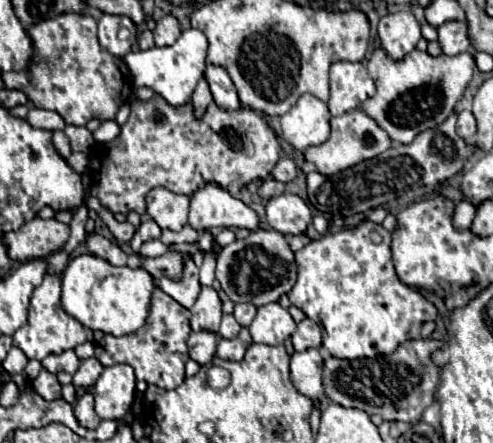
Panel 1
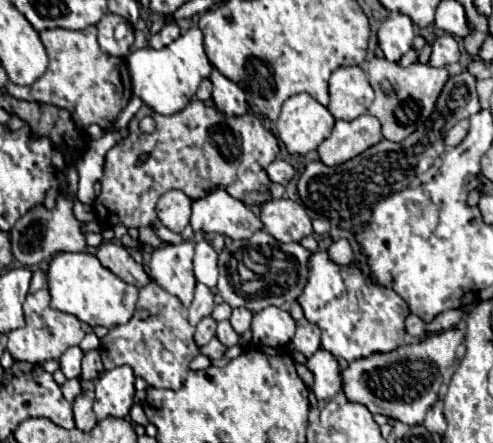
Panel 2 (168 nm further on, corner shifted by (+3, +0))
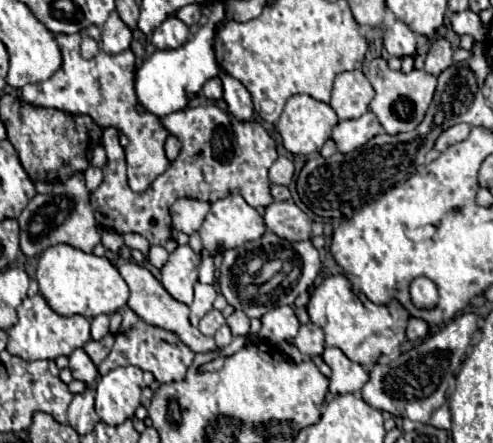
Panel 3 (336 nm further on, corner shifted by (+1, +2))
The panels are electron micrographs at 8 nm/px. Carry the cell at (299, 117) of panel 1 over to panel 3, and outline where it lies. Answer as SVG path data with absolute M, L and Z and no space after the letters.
M292 95L286 101L286 107L276 123L278 133L282 135L284 147L294 153L294 155L310 155L310 153L320 153L322 145L332 137L332 129L336 127L338 117L334 109L322 101L312 99L310 95Z

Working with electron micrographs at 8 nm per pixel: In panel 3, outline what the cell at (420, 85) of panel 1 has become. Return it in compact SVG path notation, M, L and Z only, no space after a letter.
M374 59L368 65L368 81L372 83L372 87L376 91L376 95L370 103L370 109L374 111L374 115L378 117L380 125L384 127L384 131L388 135L414 131L422 123L426 109L432 101L434 89L436 89L436 77L434 75L428 75L424 71L418 71L418 69L410 71L408 75L402 71L392 71L392 69L388 69L384 59Z

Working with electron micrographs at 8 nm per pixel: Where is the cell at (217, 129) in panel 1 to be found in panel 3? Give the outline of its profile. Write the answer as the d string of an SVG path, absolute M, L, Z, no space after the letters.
M198 105L174 111L160 119L162 125L182 141L180 157L156 177L156 181L144 193L132 193L126 181L124 169L124 147L120 145L120 135L114 127L104 129L102 145L108 155L104 167L102 185L90 193L92 209L96 221L102 229L116 233L140 233L150 241L150 245L164 245L172 235L170 207L180 197L196 197L200 201L218 201L228 193L240 193L250 207L268 207L274 197L270 195L268 169L276 161L276 143L266 133L266 129L256 121L234 121L230 113L216 105Z

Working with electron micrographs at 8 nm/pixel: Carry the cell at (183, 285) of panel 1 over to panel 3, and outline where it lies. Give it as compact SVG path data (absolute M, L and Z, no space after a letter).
M180 245L170 253L168 263L162 267L162 285L178 301L190 305L192 287L198 281L200 259L188 245Z

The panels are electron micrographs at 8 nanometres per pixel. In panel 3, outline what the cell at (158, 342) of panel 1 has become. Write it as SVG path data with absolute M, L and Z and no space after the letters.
M130 307L122 309L122 327L116 333L116 343L110 351L110 355L106 357L106 363L114 369L114 367L122 367L122 365L134 365L140 367L142 371L150 371L160 383L172 383L172 381L182 381L182 377L186 377L186 369L190 367L194 353L170 331L146 325Z

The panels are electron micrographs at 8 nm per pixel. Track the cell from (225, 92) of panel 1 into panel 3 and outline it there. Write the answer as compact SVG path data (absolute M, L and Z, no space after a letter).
M220 73L220 79L224 83L224 101L228 103L228 111L238 121L252 121L254 107L252 107L252 97L246 91L246 87L238 79L230 77L228 73Z

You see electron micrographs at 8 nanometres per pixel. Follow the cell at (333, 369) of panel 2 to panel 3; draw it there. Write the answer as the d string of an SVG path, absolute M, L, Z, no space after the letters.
M326 347L322 353L322 359L332 369L330 377L330 393L356 393L364 387L368 381L368 371L364 371L362 365L350 361L340 349Z

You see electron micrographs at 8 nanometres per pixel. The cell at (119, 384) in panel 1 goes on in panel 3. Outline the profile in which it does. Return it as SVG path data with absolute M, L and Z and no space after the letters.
M126 365L116 367L98 381L96 413L106 425L120 425L134 417L140 405L142 369Z

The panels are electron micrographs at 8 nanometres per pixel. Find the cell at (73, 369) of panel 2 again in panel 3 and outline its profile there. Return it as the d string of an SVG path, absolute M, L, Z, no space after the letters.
M76 349L70 355L70 371L72 371L74 379L84 381L86 385L98 377L98 367L92 363L92 359L86 355L84 349Z

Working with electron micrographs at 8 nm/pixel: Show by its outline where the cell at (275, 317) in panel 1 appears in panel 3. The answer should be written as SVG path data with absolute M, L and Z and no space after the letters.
M290 305L272 309L262 317L262 329L258 337L270 341L270 343L280 343L280 341L292 341L298 333L300 321Z

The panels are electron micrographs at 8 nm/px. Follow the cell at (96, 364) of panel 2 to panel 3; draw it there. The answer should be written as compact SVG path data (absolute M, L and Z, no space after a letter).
M106 333L100 341L90 339L90 341L84 345L84 351L90 355L90 359L92 359L96 365L100 365L100 361L104 361L104 359L108 357L112 345L114 345L114 335L112 335L112 333Z

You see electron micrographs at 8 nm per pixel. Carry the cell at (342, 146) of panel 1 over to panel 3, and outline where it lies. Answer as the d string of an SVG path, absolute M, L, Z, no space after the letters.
M366 111L360 119L340 121L334 127L332 139L340 153L350 153L350 151L362 147L366 141L370 141L370 137L378 135L380 131L382 131L382 127L380 127L376 115L372 111Z

